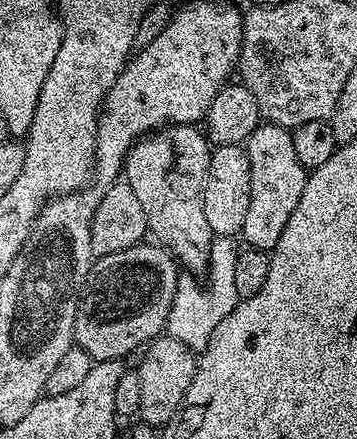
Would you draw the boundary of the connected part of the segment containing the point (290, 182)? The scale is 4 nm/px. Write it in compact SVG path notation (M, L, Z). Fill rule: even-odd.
M259 123L256 131L248 135L244 148L250 164L252 191L240 237L246 240L249 248L273 251L276 243L280 243L284 223L288 223L292 211L296 211L296 203L300 203L300 195L304 195L308 170L302 166L300 159L296 159L291 130L279 125Z

